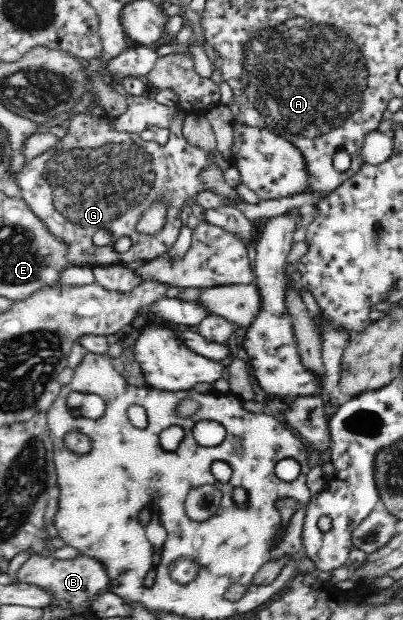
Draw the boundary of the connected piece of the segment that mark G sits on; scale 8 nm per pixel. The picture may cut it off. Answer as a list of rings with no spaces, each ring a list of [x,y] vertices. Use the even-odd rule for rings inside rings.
[[[177,106],[172,114],[170,135],[165,144],[157,141],[145,141],[139,134],[117,132],[110,123],[110,117],[91,117],[87,107],[70,116],[69,124],[63,138],[60,138],[53,148],[39,156],[28,159],[16,176],[21,198],[29,209],[37,215],[47,230],[59,241],[65,244],[66,263],[78,267],[103,267],[107,265],[134,265],[137,262],[153,260],[161,257],[177,240],[183,224],[181,212],[189,200],[195,200],[201,192],[209,190],[203,172],[209,168],[211,153],[191,145],[182,135],[183,124],[188,111]],[[155,197],[169,199],[170,210],[167,224],[161,230],[161,242],[139,242],[141,236],[135,230],[137,219],[149,206]],[[120,236],[130,236],[130,249],[121,254],[113,252],[113,245]]]

